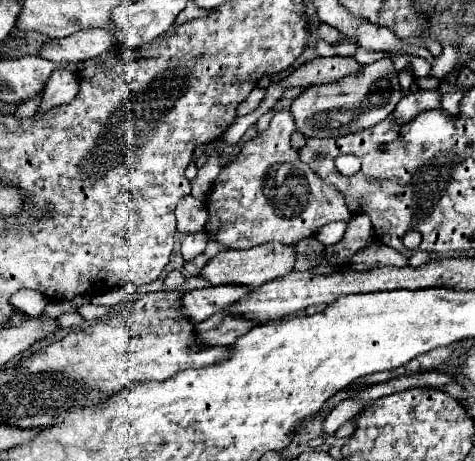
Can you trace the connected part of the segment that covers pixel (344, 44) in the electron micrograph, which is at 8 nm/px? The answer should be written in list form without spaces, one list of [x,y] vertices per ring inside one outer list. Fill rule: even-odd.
[[[343,36],[341,40],[333,42],[331,46],[335,48],[337,56],[355,56],[355,52],[359,48],[359,44],[357,44],[357,40],[353,36]]]

